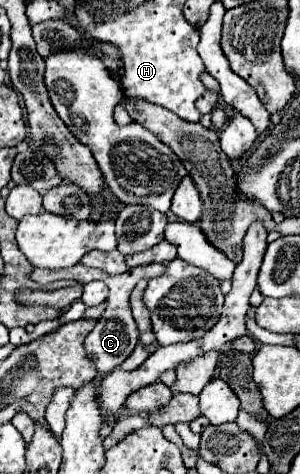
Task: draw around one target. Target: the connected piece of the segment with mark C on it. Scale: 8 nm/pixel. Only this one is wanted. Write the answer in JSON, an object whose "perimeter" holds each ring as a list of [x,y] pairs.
{"perimeter":[[[77,263],[75,267],[71,269],[63,269],[63,271],[57,271],[59,279],[73,279],[73,281],[79,281],[79,283],[89,283],[93,279],[101,279],[103,283],[107,283],[109,287],[109,305],[105,309],[105,313],[101,315],[101,319],[97,321],[97,325],[93,327],[93,331],[85,337],[85,351],[87,351],[87,357],[95,363],[97,367],[97,373],[105,375],[105,373],[111,373],[115,367],[119,367],[135,349],[137,345],[137,339],[139,339],[139,331],[137,331],[137,325],[131,317],[131,309],[129,309],[129,295],[133,291],[133,287],[141,281],[141,279],[153,279],[153,277],[159,277],[161,273],[165,271],[165,263],[149,263],[149,265],[139,265],[139,267],[133,267],[133,269],[127,269],[125,273],[121,275],[107,275],[99,269],[89,269],[81,263]]]}

